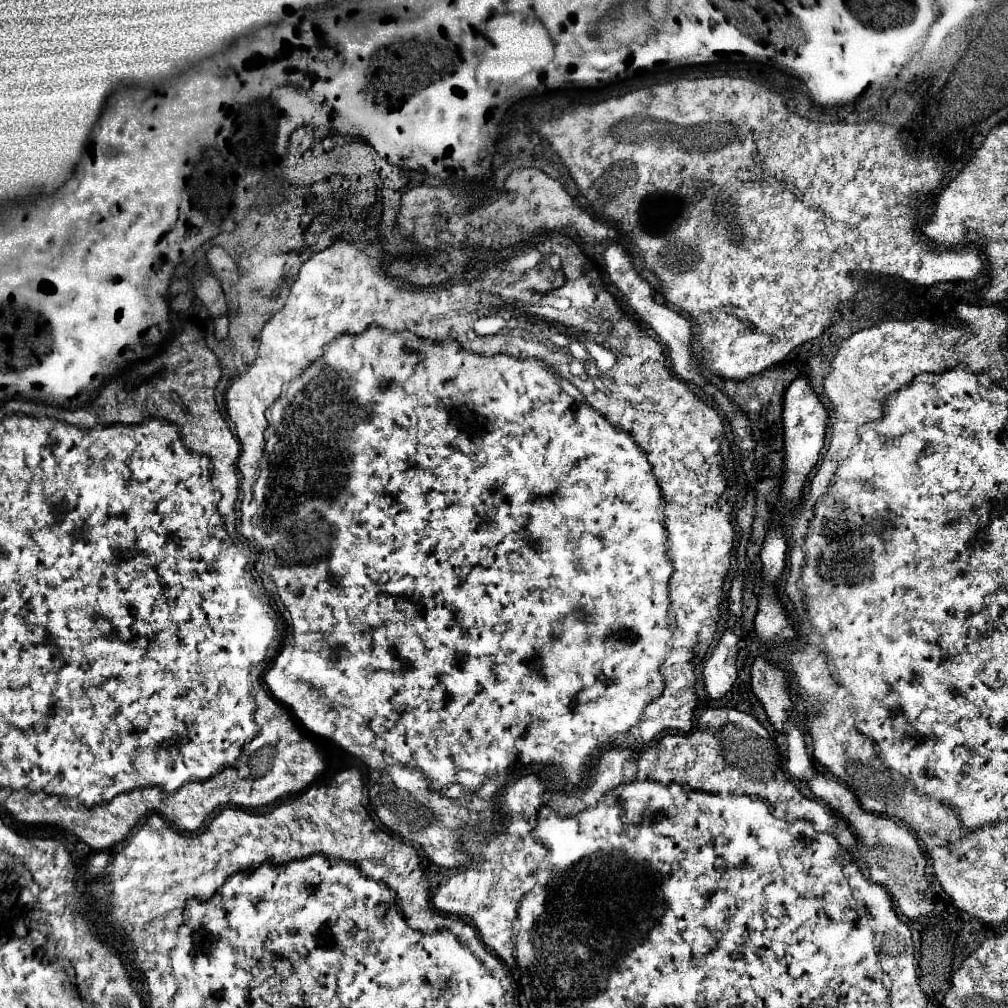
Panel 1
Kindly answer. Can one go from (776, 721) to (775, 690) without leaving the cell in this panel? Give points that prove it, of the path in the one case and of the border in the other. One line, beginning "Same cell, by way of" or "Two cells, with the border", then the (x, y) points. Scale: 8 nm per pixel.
Same cell, by way of (777, 705)

